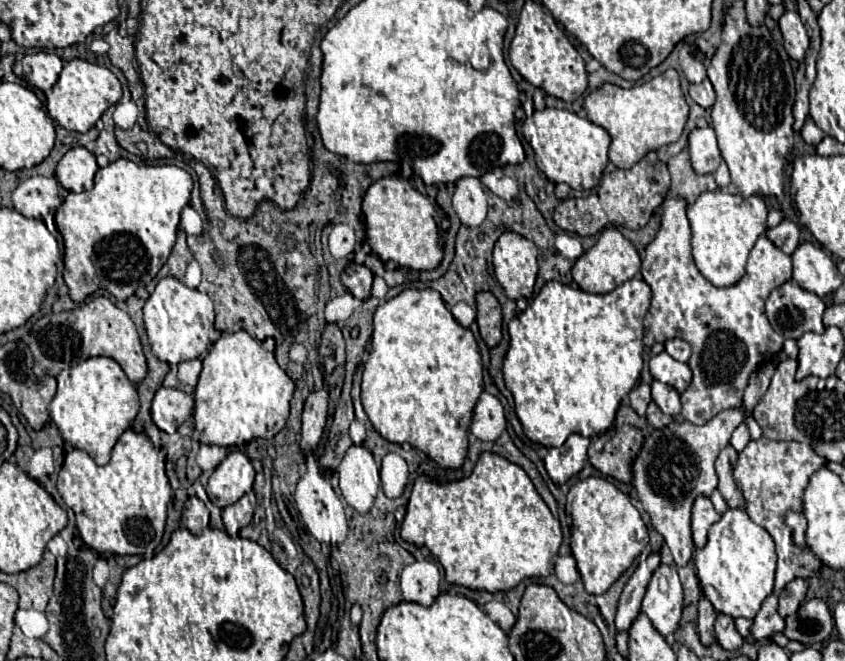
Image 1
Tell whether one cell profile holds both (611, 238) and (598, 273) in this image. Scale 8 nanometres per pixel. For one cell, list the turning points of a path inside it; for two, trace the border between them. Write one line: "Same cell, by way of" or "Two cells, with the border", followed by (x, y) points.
Same cell, by way of (596, 256)

